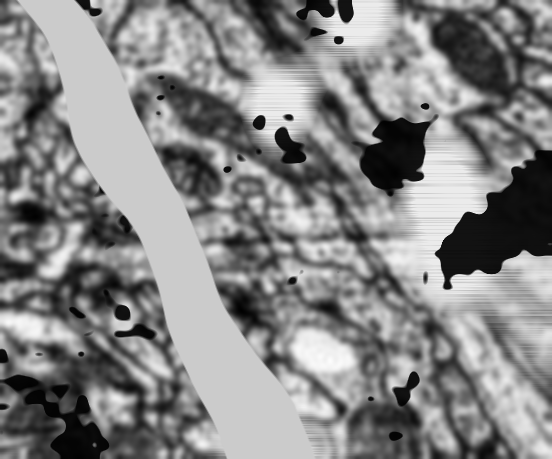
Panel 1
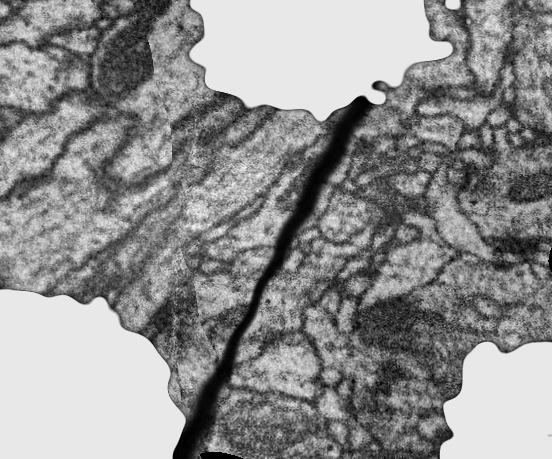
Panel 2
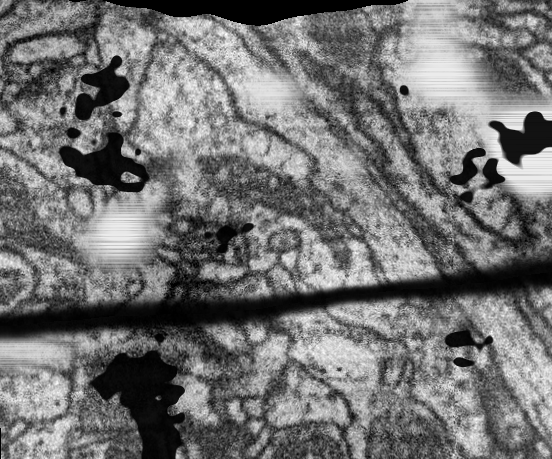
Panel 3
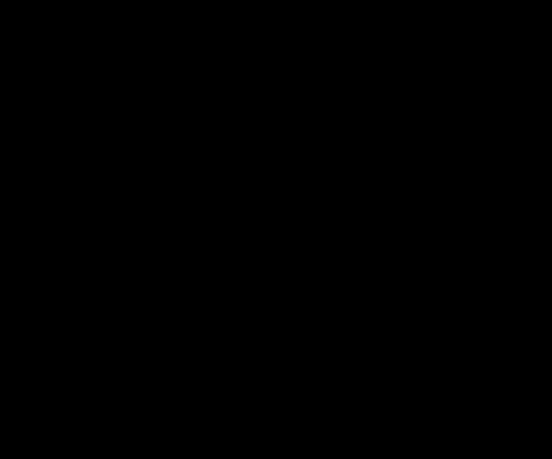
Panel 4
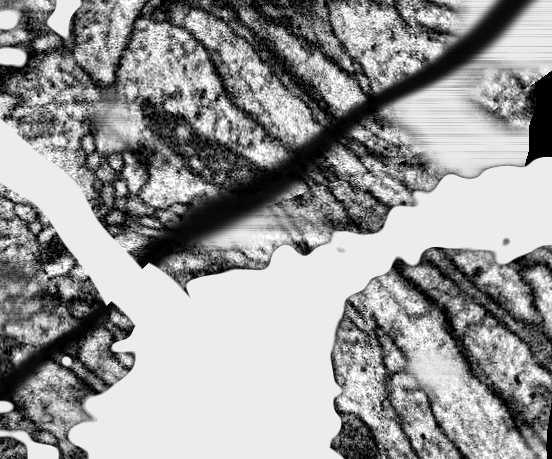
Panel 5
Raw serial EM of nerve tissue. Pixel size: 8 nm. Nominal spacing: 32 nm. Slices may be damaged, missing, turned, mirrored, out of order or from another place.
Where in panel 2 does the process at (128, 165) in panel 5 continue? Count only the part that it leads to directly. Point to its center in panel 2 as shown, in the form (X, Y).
(446, 129)

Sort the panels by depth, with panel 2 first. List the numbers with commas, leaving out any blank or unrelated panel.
2, 3, 1, 5

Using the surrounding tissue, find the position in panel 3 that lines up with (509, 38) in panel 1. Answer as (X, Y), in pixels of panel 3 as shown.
(548, 77)

